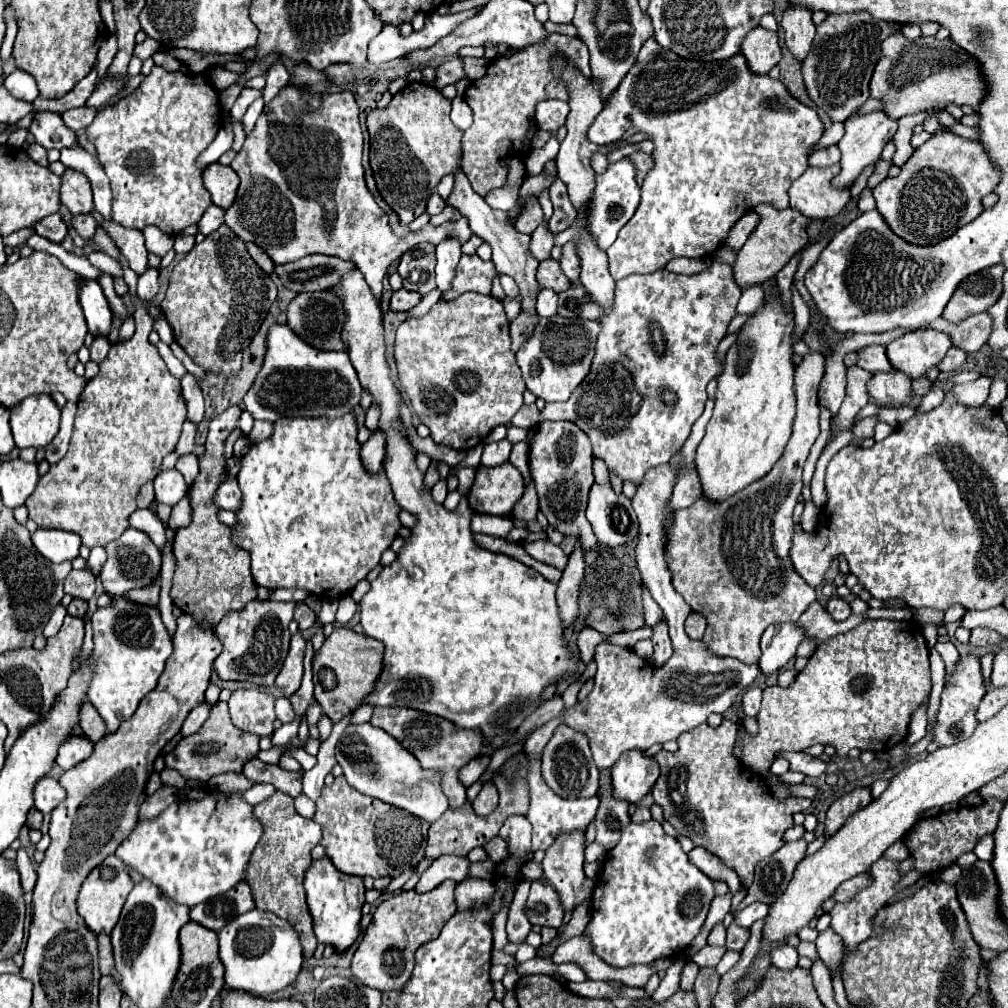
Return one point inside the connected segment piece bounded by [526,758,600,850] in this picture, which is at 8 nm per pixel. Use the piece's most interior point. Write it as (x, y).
(549, 814)

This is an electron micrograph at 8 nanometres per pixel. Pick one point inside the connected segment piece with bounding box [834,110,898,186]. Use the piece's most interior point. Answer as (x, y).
(865, 135)

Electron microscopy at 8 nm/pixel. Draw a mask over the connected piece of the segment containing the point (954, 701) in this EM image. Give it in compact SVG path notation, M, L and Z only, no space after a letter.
M968 656L964 660L958 660L956 672L952 676L948 676L944 692L942 692L942 702L940 702L940 710L938 710L938 720L936 720L936 728L934 728L934 742L938 746L950 746L956 744L964 738L968 738L976 726L976 710L978 704L984 696L986 688L984 688L984 678L982 678L982 668L976 656Z

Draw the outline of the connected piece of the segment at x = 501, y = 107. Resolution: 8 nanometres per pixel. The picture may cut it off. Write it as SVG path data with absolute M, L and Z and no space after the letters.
M548 34L548 38L540 44L532 44L510 58L494 60L488 66L486 76L468 86L466 102L474 112L474 124L464 132L462 172L468 176L472 188L480 196L486 196L492 188L504 186L508 180L510 156L520 156L524 148L530 148L526 134L536 128L536 104L550 98L570 98L564 80L550 70L550 60L554 56L564 56L586 78L592 78L588 66L588 48L584 46L584 42L580 38L568 38L564 34Z

